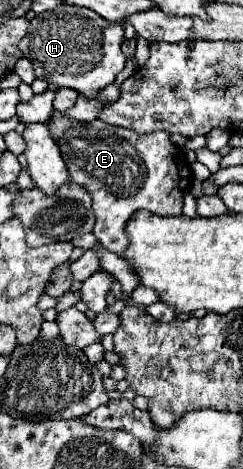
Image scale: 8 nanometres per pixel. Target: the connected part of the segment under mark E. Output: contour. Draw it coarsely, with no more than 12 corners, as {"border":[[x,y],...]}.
{"border":[[52,113],[70,179],[118,257],[136,211],[182,215],[194,179],[166,131]]}

